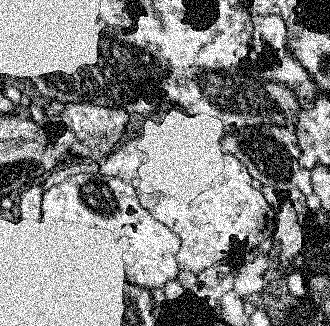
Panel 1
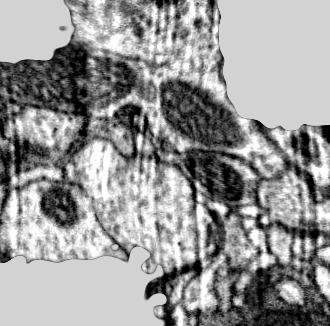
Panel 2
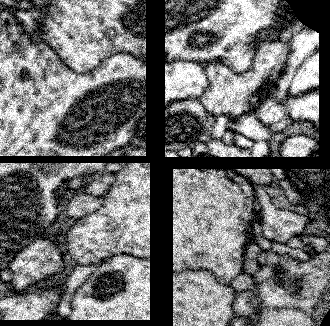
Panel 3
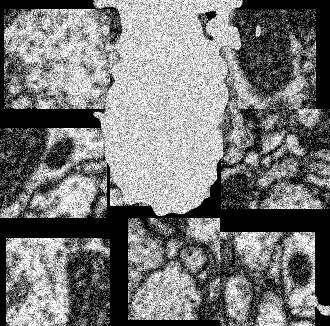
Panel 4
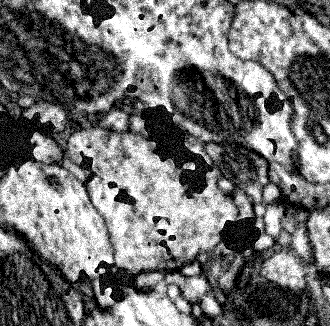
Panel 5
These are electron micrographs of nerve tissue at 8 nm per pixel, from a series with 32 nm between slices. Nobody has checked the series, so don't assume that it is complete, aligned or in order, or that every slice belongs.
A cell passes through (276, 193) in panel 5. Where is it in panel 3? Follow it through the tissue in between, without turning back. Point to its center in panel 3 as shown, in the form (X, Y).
(222, 125)

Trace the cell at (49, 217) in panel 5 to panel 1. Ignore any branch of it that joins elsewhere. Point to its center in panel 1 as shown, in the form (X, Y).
(93, 221)

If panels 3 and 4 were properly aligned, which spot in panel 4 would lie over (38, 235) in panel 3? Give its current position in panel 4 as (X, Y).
(220, 272)

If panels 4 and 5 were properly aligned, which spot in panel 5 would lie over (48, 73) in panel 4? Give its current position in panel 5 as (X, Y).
(140, 167)

